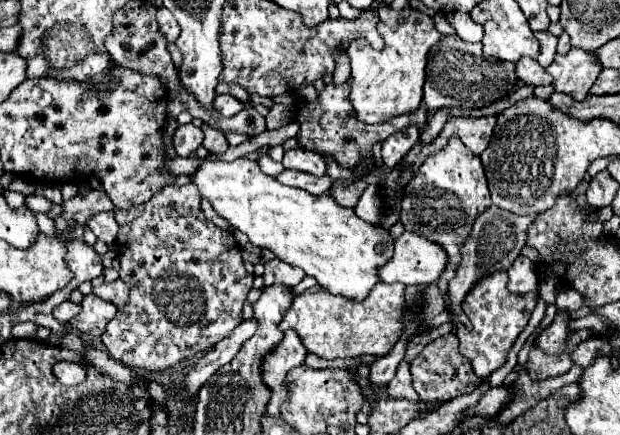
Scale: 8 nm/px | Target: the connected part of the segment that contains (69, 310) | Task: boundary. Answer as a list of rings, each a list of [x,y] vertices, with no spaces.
[[[66,300],[66,302],[62,302],[60,306],[54,308],[54,318],[56,318],[58,322],[62,322],[62,324],[68,324],[74,316],[80,314],[80,310],[82,310],[80,304],[74,304],[74,302]]]

